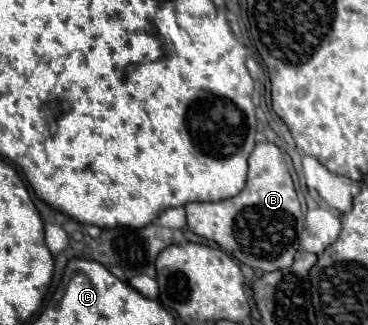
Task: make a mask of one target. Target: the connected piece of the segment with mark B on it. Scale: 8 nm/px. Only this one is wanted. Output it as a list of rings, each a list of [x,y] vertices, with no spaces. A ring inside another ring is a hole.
[[[258,142],[254,146],[250,154],[248,182],[238,196],[220,202],[190,202],[184,208],[188,228],[194,234],[214,240],[226,254],[254,270],[284,270],[292,266],[294,254],[300,248],[298,232],[302,232],[304,224],[300,202],[282,152],[272,142]]]

